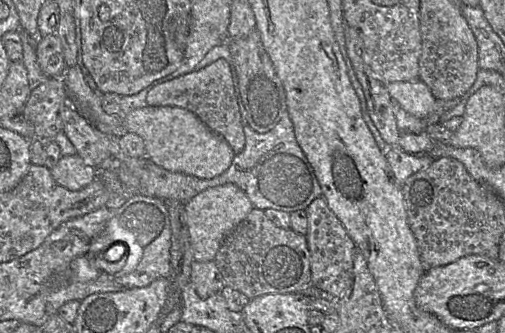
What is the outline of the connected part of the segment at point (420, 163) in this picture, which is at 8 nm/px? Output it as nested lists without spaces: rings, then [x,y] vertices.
[[[392,146],[386,156],[387,162],[399,186],[420,171],[426,170],[433,162],[431,157],[418,157],[402,150],[401,146]]]

